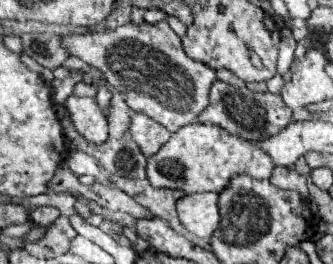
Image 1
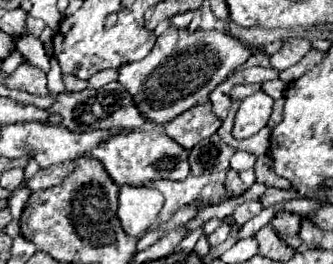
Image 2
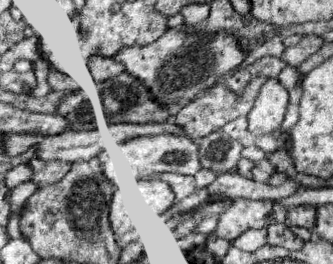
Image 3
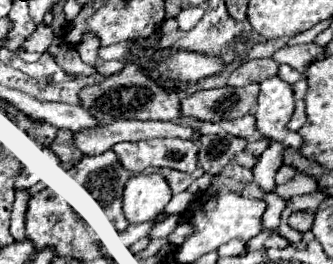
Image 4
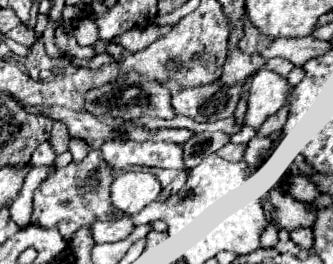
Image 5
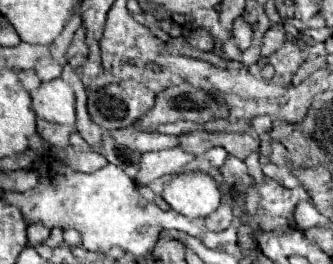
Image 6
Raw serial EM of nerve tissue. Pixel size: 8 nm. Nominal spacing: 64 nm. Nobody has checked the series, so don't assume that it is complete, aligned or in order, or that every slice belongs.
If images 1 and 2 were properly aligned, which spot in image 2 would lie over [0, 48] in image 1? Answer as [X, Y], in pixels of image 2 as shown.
[332, 50]

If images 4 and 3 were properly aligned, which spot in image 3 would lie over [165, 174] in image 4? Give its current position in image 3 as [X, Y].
[167, 176]

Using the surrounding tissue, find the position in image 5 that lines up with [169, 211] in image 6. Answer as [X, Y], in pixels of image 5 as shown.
[157, 202]

